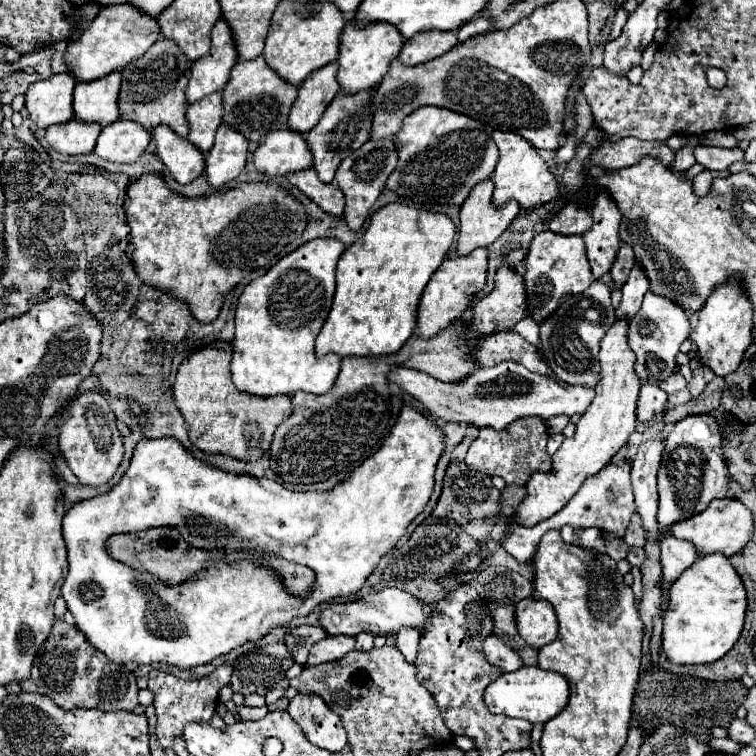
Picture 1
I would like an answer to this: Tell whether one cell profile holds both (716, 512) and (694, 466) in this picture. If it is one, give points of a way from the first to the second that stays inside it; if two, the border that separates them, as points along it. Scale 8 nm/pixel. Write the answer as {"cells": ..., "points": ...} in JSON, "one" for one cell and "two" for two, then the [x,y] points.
{"cells":"two","points":[[678,523],[704,511],[713,499],[722,499],[730,495]]}

